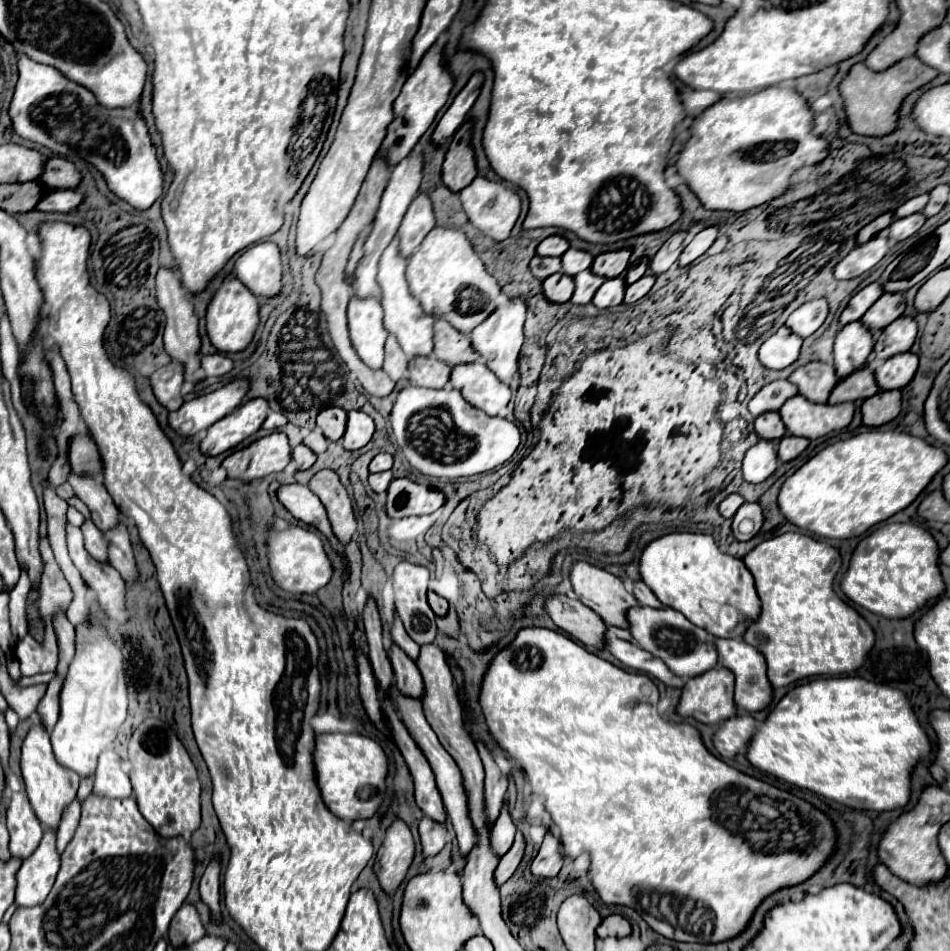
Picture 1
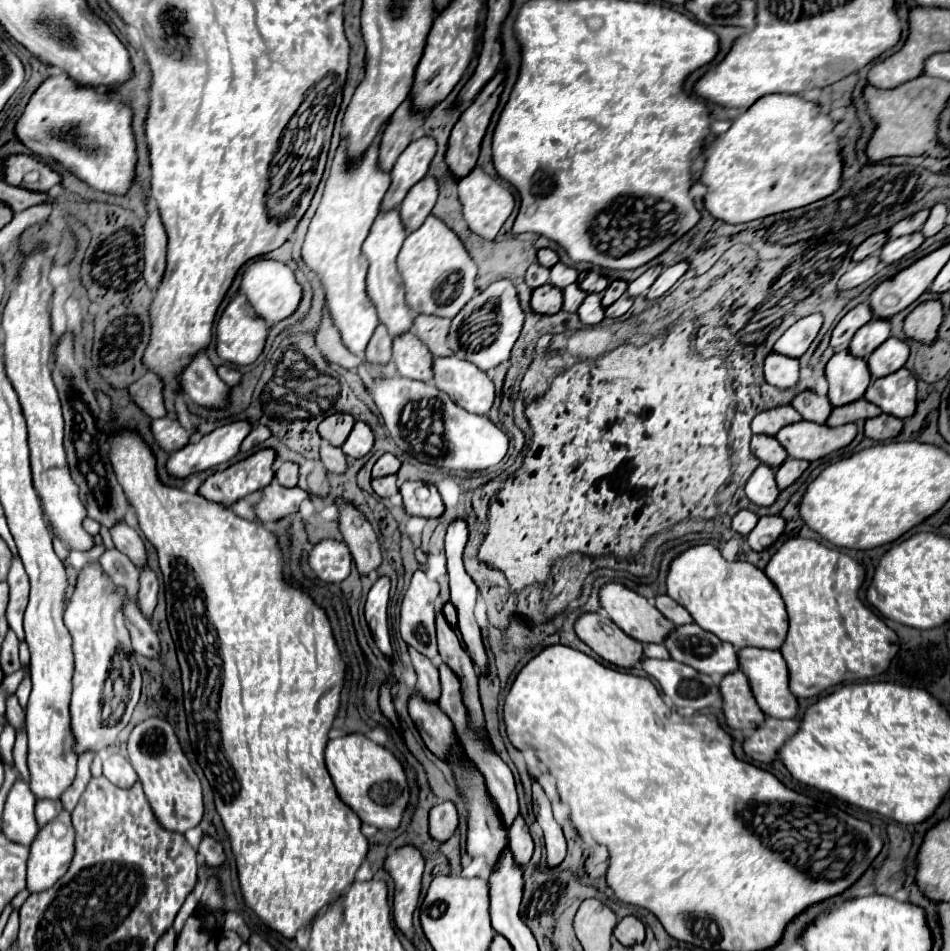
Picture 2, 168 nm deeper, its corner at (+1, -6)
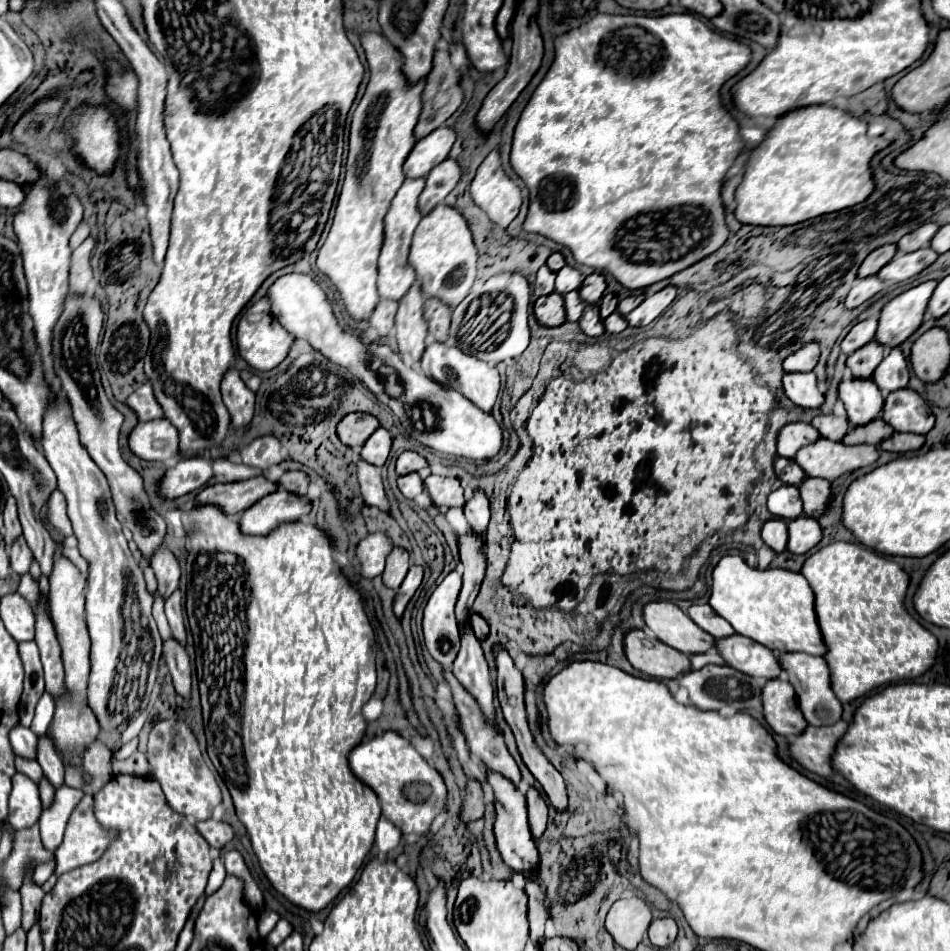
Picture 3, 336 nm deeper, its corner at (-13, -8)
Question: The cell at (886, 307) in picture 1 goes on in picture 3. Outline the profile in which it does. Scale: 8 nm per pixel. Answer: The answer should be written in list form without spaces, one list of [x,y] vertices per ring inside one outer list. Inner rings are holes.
[[[872,341],[866,345],[866,349],[858,349],[858,353],[852,353],[848,357],[848,367],[852,369],[852,375],[858,379],[872,377],[876,365],[884,359],[884,347],[878,345],[878,341]]]

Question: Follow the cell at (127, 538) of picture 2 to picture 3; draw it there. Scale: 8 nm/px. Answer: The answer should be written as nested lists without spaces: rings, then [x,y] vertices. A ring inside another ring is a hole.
[[[162,547],[154,551],[154,557],[150,557],[150,567],[154,569],[154,575],[158,579],[158,591],[166,599],[178,587],[180,565],[172,555],[172,551]]]

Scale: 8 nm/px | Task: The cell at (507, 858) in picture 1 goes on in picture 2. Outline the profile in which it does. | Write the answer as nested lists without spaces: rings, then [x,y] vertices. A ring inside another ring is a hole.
[[[518,815],[514,819],[514,823],[510,825],[510,829],[508,829],[508,841],[510,841],[512,853],[516,855],[516,859],[520,859],[520,865],[526,865],[528,859],[532,857],[534,843],[532,843],[530,829],[528,829],[528,825],[526,825],[522,815]]]

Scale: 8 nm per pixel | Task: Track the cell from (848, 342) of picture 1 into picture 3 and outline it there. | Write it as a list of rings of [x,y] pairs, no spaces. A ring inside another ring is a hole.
[[[854,377],[840,383],[840,399],[844,401],[850,425],[866,425],[876,419],[884,407],[882,393],[872,379],[854,381]]]

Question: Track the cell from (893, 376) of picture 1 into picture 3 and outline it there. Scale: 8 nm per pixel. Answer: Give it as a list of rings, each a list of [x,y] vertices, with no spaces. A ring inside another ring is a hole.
[[[910,387],[898,389],[886,397],[882,417],[894,427],[894,431],[900,433],[926,435],[934,427],[934,415],[930,411],[930,405],[918,391]]]

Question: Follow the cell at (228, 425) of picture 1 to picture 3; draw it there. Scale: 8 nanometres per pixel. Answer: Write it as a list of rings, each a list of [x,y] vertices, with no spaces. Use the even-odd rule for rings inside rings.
[[[202,455],[180,459],[172,469],[166,471],[164,479],[160,481],[160,493],[168,499],[176,499],[180,495],[204,487],[214,475],[214,461],[214,457],[208,457],[206,461],[206,457]]]

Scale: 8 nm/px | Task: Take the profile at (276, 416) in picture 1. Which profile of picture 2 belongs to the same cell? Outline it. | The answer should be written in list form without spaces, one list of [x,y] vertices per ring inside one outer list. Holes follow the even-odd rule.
[[[254,427],[250,433],[248,433],[248,437],[242,441],[242,447],[240,447],[240,451],[242,453],[246,453],[246,451],[250,451],[250,449],[254,449],[256,445],[260,445],[262,441],[266,441],[271,436],[271,431],[268,431],[266,427]]]

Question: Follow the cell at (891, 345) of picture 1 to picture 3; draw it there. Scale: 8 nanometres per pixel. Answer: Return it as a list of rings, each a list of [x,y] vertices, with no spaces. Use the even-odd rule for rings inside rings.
[[[900,347],[890,349],[890,353],[876,367],[872,379],[876,381],[876,385],[880,387],[882,393],[892,393],[894,389],[902,389],[908,385],[910,369],[908,369],[908,361]]]

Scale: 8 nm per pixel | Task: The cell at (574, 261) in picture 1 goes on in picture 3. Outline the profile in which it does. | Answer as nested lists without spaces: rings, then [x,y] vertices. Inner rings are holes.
[[[566,265],[564,269],[560,269],[560,271],[556,273],[556,291],[562,293],[562,295],[566,295],[566,293],[578,289],[578,287],[582,285],[582,281],[584,281],[582,273],[580,273],[578,269]]]

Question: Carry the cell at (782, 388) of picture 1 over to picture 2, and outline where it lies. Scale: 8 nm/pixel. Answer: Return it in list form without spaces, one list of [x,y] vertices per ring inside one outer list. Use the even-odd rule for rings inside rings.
[[[788,405],[788,407],[776,407],[772,411],[762,411],[760,415],[754,417],[754,421],[752,421],[752,433],[754,435],[774,437],[782,427],[798,423],[798,421],[802,421],[802,417],[800,417],[800,413],[792,405]]]

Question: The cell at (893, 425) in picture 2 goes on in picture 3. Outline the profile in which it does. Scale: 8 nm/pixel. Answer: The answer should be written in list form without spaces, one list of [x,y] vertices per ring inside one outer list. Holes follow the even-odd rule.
[[[894,433],[892,437],[888,437],[886,441],[880,443],[882,449],[886,451],[894,451],[894,453],[906,453],[906,451],[916,451],[920,449],[924,443],[924,435],[916,435],[916,433]]]

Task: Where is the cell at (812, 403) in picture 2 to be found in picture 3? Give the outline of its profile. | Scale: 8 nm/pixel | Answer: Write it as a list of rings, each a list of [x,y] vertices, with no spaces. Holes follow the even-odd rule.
[[[816,415],[812,425],[820,431],[822,437],[832,441],[842,441],[844,433],[850,429],[848,417],[838,417],[838,415]]]

